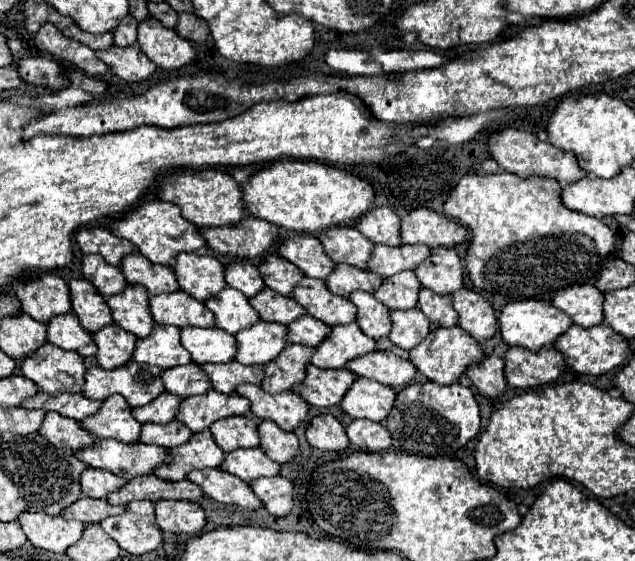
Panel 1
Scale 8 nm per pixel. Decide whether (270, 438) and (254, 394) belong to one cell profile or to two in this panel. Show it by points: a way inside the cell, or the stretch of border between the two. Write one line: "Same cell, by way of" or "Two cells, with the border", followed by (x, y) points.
Two cells, with the border (258, 421), (268, 420), (274, 422), (277, 426), (279, 426), (279, 428), (282, 428), (283, 430), (294, 431)

